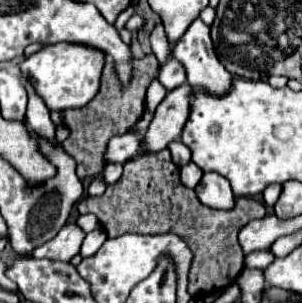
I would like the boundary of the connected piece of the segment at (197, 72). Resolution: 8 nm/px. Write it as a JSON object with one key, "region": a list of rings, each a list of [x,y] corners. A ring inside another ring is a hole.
{"region":[[[200,18],[194,20],[181,39],[175,41],[173,57],[185,67],[187,81],[211,93],[225,93],[231,85],[231,73],[215,57],[209,27]]]}

